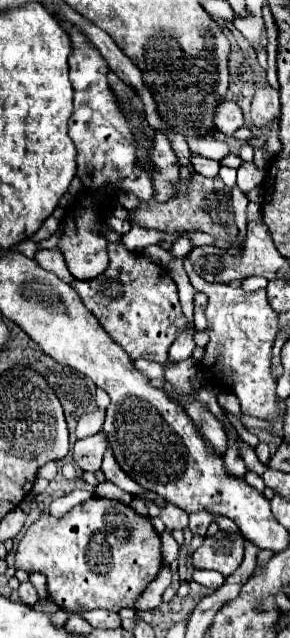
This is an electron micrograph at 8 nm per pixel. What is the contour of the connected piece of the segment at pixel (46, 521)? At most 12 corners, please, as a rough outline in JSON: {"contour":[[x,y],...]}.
{"contour":[[44,514],[16,568],[64,610],[132,608],[162,568],[148,516]]}

